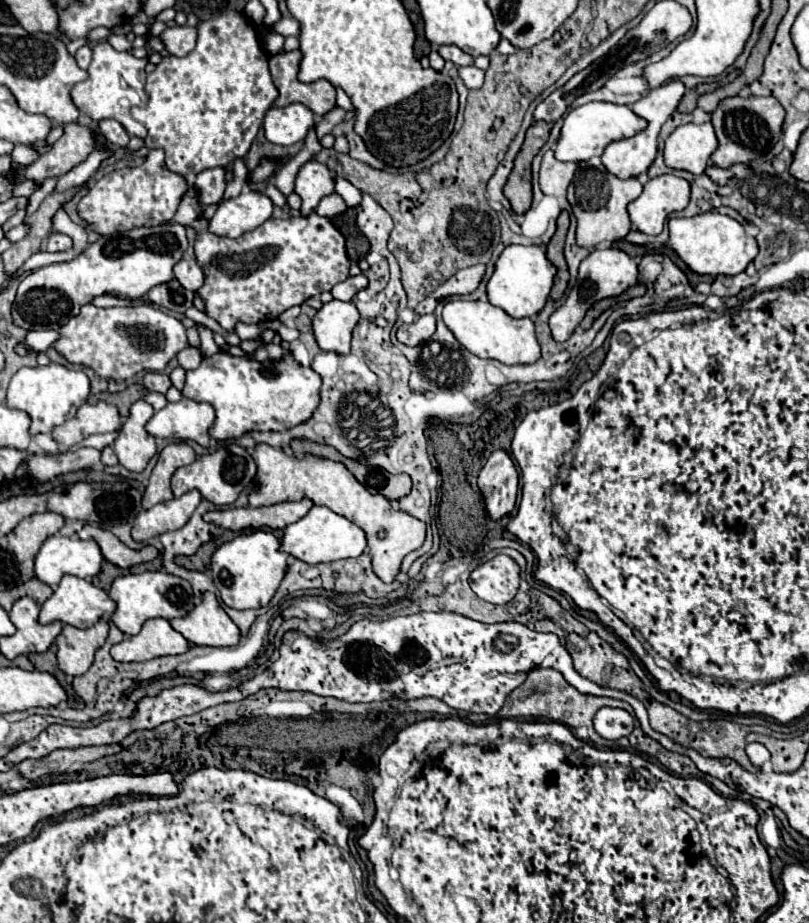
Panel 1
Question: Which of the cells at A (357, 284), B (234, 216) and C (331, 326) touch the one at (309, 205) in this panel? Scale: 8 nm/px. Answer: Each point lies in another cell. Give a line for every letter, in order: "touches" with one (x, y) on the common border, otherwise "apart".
A: apart
B: apart
C: apart

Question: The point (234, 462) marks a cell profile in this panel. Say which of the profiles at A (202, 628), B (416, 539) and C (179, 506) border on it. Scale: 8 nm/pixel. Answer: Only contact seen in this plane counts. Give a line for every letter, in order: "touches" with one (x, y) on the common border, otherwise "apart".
A: apart
B: touches (255, 468)
C: touches (188, 491)

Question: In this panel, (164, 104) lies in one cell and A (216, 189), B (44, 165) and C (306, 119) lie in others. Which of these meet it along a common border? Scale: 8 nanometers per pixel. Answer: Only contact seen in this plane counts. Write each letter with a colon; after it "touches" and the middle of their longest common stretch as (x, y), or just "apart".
A: touches (208, 169)
B: apart
C: touches (264, 116)

